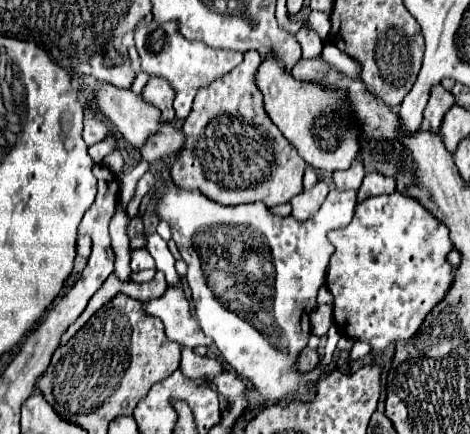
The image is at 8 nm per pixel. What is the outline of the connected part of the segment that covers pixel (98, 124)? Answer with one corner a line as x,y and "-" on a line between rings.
91,117
91,119
85,119
85,129
83,129
83,139
87,145
95,145
97,141
105,139
105,135
109,133
109,127
103,119
99,117

